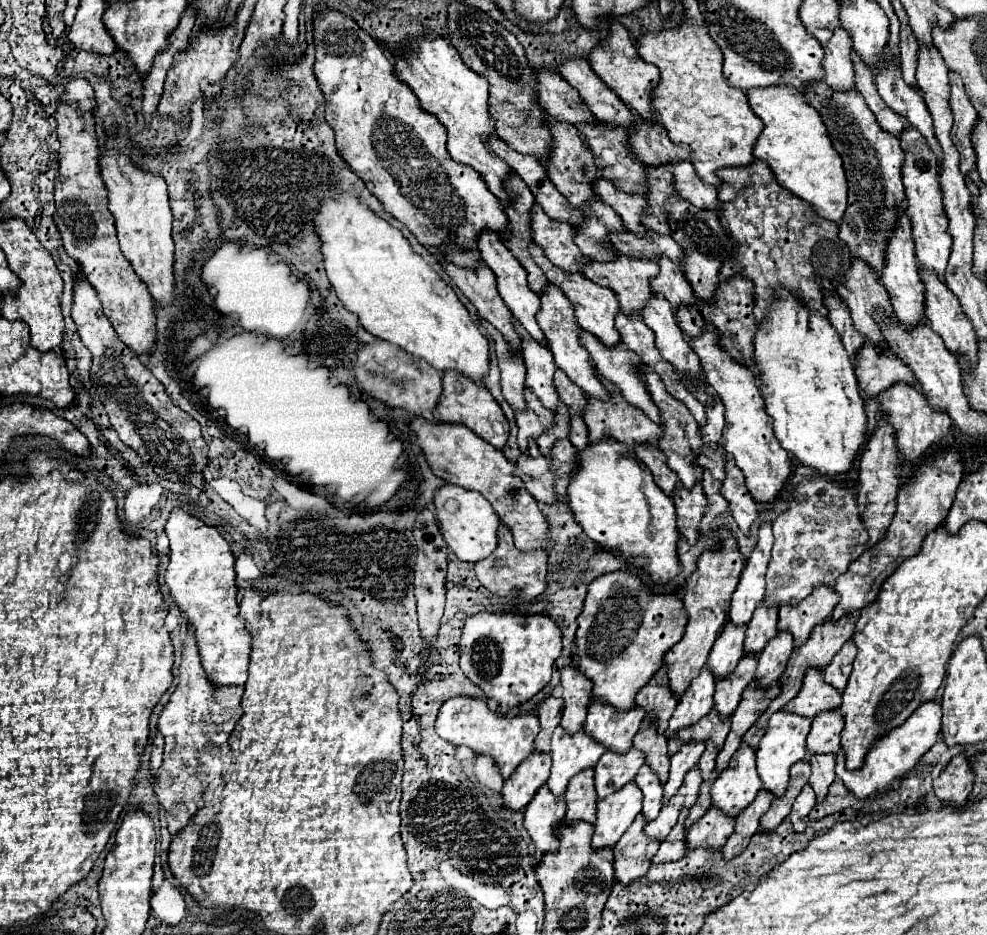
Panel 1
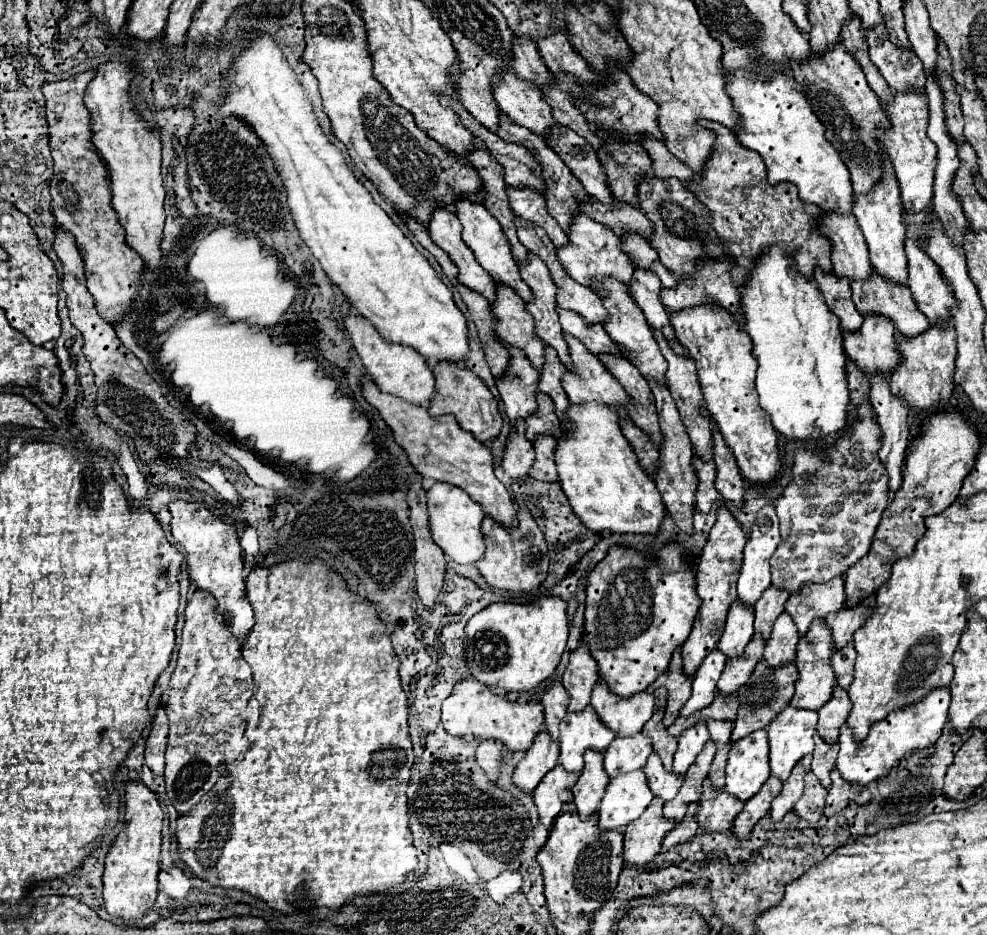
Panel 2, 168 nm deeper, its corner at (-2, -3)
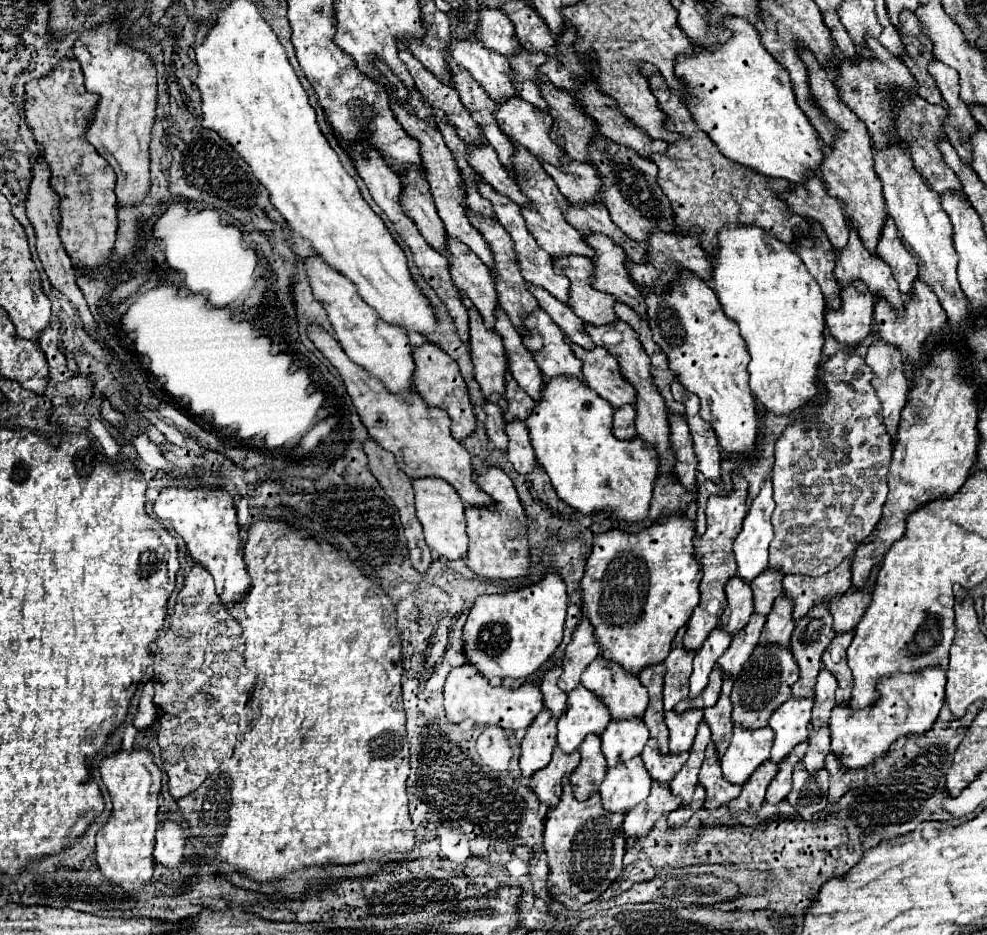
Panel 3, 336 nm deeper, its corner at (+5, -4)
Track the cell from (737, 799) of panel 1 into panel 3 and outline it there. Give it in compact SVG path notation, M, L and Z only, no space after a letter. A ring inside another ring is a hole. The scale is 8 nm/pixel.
M733 727L733 737L727 753L721 759L723 777L733 785L745 785L753 771L767 761L773 733L769 727L763 729L739 729Z

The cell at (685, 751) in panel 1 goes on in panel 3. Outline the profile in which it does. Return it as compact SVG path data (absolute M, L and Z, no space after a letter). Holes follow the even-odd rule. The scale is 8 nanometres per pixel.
M695 709L685 711L681 715L677 715L675 711L665 713L665 723L671 731L671 739L669 739L671 753L679 755L679 753L685 753L691 749L701 719L703 719L703 711L695 711Z

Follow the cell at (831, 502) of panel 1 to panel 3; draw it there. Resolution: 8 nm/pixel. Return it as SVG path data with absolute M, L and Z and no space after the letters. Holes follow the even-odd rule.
M835 353L825 365L823 365L823 383L827 387L827 395L821 401L821 411L815 419L803 419L803 421L795 421L793 425L787 427L787 433L783 433L777 443L775 443L775 465L773 465L773 499L775 499L775 511L773 511L773 529L775 529L775 539L771 541L769 547L769 567L781 571L783 575L809 575L809 577L821 577L825 573L829 573L831 569L835 569L843 559L851 557L855 553L855 549L859 547L859 543L871 535L871 531L875 529L877 521L881 519L881 507L885 503L887 497L887 471L889 471L889 463L891 463L891 451L893 451L893 443L889 433L885 431L885 425L881 421L881 417L877 415L879 411L879 399L875 397L875 391L871 387L871 369L865 365L863 357L855 355L855 353Z

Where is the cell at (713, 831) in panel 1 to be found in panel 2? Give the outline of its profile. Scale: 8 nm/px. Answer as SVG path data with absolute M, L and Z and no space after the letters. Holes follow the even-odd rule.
M706 778L696 818L702 830L724 832L730 828L734 816L742 810L742 806L744 804L740 800L734 800L734 796L730 796L724 788L714 788Z

